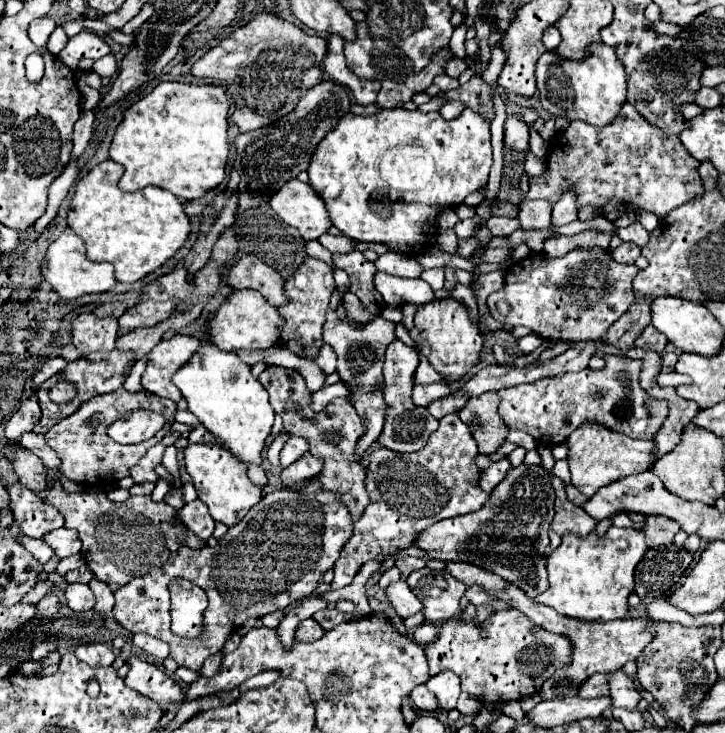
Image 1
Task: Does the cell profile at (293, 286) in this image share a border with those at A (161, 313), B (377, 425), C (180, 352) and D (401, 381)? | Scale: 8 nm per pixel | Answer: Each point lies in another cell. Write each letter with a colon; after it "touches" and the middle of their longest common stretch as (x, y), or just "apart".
A: apart
B: touches (325, 317)
C: apart
D: apart

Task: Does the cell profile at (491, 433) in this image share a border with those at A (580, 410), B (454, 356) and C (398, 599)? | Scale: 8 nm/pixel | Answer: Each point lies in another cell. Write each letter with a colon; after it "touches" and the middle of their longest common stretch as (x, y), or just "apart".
A: touches (498, 412)
B: apart
C: apart

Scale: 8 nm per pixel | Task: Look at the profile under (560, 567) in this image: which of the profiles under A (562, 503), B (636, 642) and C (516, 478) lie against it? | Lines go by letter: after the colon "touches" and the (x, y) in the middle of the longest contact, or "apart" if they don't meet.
A: touches (578, 534)
B: touches (576, 617)
C: touches (547, 575)

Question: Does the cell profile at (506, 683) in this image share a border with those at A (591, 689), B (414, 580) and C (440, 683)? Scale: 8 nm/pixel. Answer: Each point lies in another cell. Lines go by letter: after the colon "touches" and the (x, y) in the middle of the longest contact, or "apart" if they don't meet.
A: apart
B: touches (448, 619)
C: touches (452, 672)

